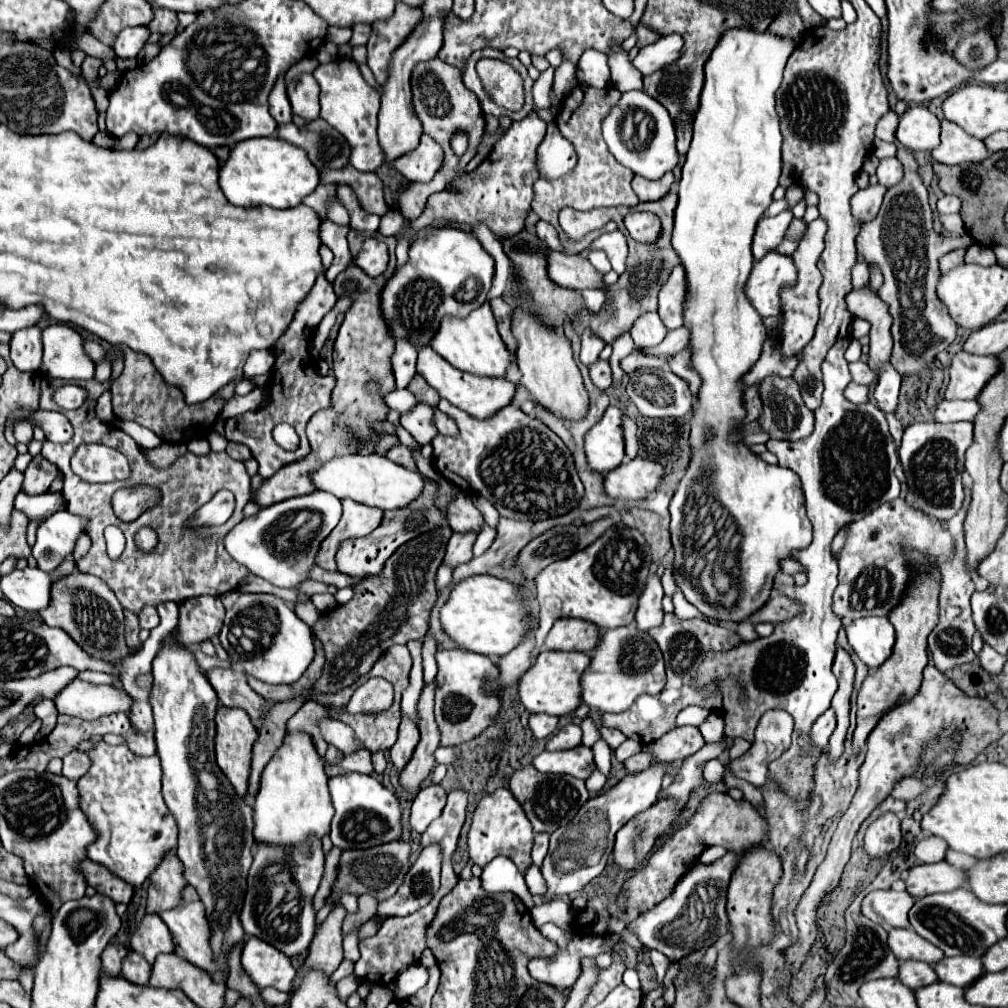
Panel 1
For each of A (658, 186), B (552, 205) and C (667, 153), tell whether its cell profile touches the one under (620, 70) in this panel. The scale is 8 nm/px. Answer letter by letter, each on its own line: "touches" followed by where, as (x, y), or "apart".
A: apart
B: touches (616, 88)
C: touches (633, 89)

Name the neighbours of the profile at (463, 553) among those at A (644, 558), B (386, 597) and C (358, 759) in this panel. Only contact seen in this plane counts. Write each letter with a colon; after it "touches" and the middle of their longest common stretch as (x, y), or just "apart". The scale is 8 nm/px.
A: apart
B: touches (446, 546)
C: apart

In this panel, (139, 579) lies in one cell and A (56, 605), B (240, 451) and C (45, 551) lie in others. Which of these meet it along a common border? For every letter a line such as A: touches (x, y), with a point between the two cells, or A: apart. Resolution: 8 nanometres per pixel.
A: touches (104, 583)
B: touches (233, 457)
C: touches (79, 516)

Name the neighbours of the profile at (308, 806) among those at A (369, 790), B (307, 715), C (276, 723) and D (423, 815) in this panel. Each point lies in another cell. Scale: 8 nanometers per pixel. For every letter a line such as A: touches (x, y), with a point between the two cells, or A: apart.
A: touches (332, 805)
B: touches (311, 740)
C: touches (266, 764)
D: apart

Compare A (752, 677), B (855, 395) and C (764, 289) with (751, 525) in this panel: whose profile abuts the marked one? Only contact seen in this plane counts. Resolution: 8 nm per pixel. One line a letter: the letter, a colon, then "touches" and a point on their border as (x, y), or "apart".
A: touches (811, 538)
B: apart
C: touches (747, 295)

